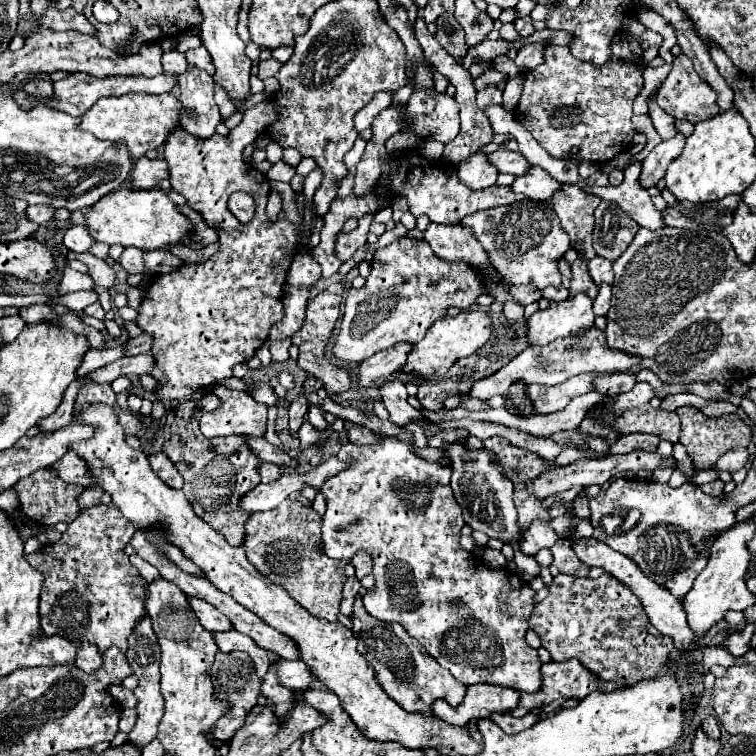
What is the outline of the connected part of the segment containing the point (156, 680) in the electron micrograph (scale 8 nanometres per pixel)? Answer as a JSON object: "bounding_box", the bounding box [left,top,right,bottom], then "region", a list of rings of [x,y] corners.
{"bounding_box":[126,615,164,747],"region":[[[144,615],[142,623],[138,623],[138,627],[134,627],[134,633],[130,635],[130,643],[128,643],[128,651],[126,657],[130,661],[130,667],[134,669],[134,675],[138,677],[138,687],[134,689],[134,695],[138,697],[138,705],[136,705],[136,713],[138,713],[138,723],[136,727],[130,731],[130,743],[134,743],[136,747],[146,747],[154,737],[156,737],[156,727],[162,719],[162,711],[164,711],[164,699],[160,693],[160,647],[156,641],[156,635],[152,631],[150,625],[150,615]]]}

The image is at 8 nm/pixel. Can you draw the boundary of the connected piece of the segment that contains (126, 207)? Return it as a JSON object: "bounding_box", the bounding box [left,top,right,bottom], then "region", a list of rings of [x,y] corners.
{"bounding_box":[84,189,192,251],"region":[[[120,189],[98,199],[90,211],[84,215],[86,227],[92,239],[104,241],[108,245],[120,243],[124,247],[138,247],[142,251],[166,249],[170,245],[182,243],[192,225],[188,219],[176,211],[174,203],[162,189]]]}

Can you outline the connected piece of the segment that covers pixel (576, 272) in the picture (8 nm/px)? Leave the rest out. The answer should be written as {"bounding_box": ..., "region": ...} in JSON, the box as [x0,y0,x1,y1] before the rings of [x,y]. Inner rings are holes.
{"bounding_box":[570,251,598,299],"region":[[[582,251],[578,253],[578,259],[572,263],[572,279],[570,279],[570,295],[576,295],[576,293],[588,293],[592,299],[598,295],[598,287],[596,283],[592,281],[590,273],[588,273],[588,265],[586,261],[582,259]]]}

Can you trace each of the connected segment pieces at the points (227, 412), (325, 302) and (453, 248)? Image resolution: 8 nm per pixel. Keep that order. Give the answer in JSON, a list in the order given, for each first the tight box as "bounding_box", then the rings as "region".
[{"bounding_box":[200,385,266,437],"region":[[[224,385],[210,389],[222,405],[200,419],[200,429],[206,437],[218,435],[254,435],[264,437],[266,433],[266,405],[256,403],[246,391],[234,391]]]},{"bounding_box":[292,282,352,391],"region":[[[339,282],[330,285],[326,291],[318,293],[314,299],[310,299],[308,305],[306,305],[304,325],[302,325],[302,329],[300,329],[298,333],[292,335],[292,343],[300,349],[300,355],[298,355],[296,365],[298,365],[302,371],[314,375],[316,379],[322,379],[328,391],[348,391],[348,389],[350,389],[350,383],[352,383],[352,373],[350,373],[346,367],[340,367],[340,365],[328,361],[326,355],[324,355],[324,353],[326,353],[326,343],[328,343],[328,339],[330,339],[330,335],[332,335],[332,329],[334,329],[334,325],[336,325],[336,321],[338,321],[340,301],[342,301],[343,295],[344,285]]]},{"bounding_box":[424,223,524,323],"region":[[[430,223],[428,229],[424,231],[424,239],[430,243],[430,247],[434,249],[434,253],[446,261],[468,261],[470,265],[478,267],[482,277],[486,279],[486,293],[490,293],[492,297],[496,297],[496,301],[502,301],[504,303],[504,315],[510,323],[518,323],[518,319],[522,319],[524,315],[524,307],[522,305],[516,305],[514,299],[510,297],[508,293],[508,285],[502,283],[496,275],[496,271],[492,269],[490,265],[490,259],[486,255],[486,251],[482,249],[482,245],[478,243],[478,239],[474,239],[474,235],[470,235],[470,231],[466,231],[466,227],[462,227],[460,223],[456,225],[440,225],[440,223]]]}]

